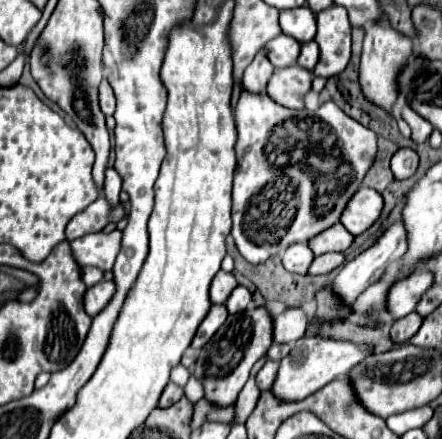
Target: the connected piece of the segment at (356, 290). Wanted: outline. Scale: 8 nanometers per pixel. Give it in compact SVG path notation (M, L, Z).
M395 221L383 235L381 239L367 251L363 251L359 257L355 257L353 261L345 263L343 269L339 271L339 275L333 279L331 283L331 291L341 297L341 301L345 301L345 305L351 305L359 293L363 293L371 283L375 283L383 273L391 273L397 275L397 263L401 259L401 255L407 251L407 241L405 241L405 229L403 229L403 221Z

